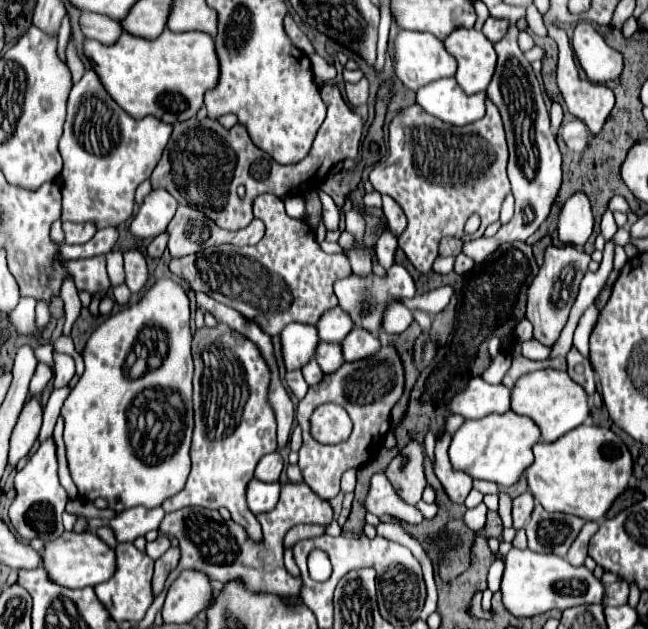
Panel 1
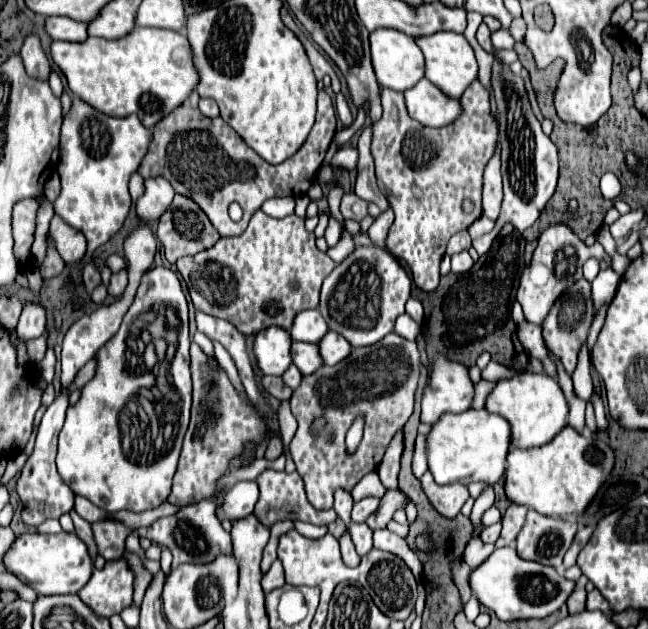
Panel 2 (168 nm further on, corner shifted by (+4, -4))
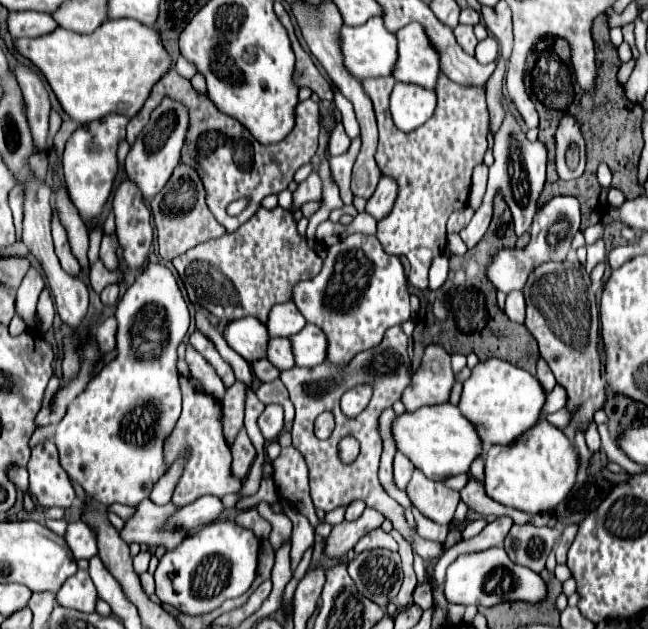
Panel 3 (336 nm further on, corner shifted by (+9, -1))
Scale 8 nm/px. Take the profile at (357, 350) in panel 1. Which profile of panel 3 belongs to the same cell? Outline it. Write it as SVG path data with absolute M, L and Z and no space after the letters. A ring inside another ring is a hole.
M305 325L305 329L289 337L289 341L293 343L295 367L315 367L327 357L327 339L315 325Z

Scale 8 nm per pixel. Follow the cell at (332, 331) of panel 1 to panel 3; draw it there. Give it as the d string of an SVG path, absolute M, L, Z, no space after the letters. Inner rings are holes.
M287 301L281 305L273 305L267 317L267 331L271 337L289 337L299 333L305 327L305 317L297 311L297 307Z

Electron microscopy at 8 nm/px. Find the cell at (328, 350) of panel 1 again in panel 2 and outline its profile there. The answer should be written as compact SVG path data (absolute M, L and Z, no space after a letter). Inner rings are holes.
M294 342L292 344L292 360L302 374L316 372L320 366L324 366L322 356L318 352L318 346L306 344L306 342Z

